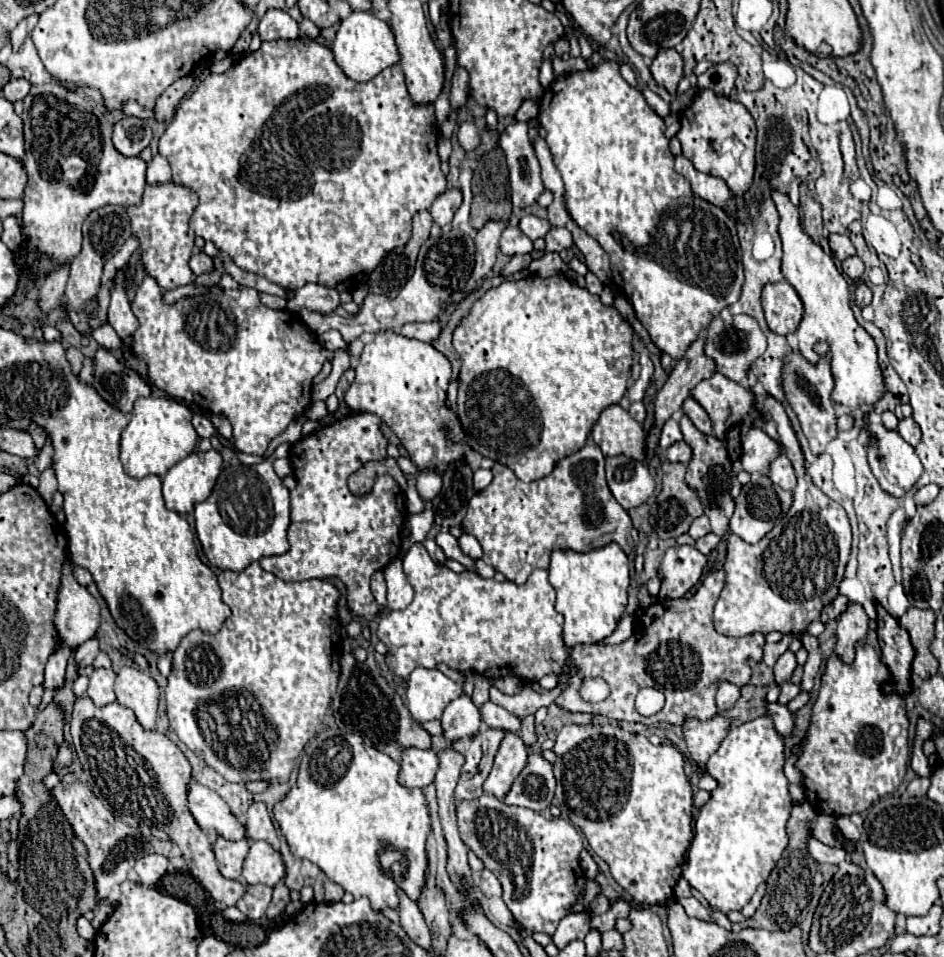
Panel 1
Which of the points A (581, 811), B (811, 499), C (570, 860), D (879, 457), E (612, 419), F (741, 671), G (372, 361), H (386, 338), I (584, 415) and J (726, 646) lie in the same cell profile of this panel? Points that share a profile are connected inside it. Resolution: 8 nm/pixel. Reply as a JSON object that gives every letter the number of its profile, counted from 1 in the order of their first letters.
{"A":1,"B":2,"C":3,"D":4,"E":5,"F":6,"G":7,"H":7,"I":8,"J":6}

